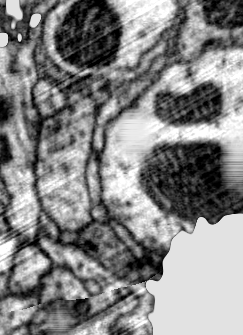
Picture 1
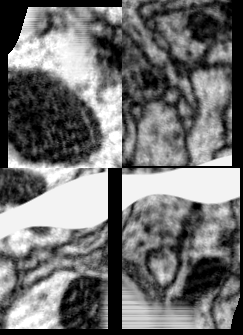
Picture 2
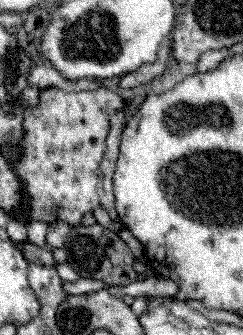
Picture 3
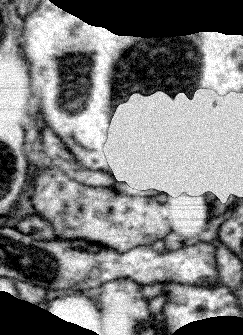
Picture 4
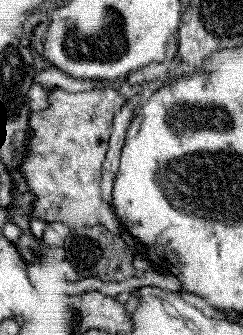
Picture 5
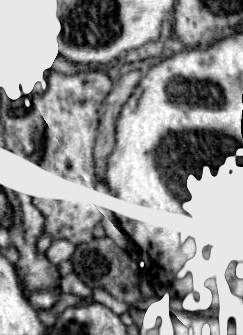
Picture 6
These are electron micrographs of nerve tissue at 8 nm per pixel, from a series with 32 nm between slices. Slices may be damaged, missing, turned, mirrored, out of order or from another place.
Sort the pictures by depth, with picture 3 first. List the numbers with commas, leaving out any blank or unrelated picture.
3, 5, 6, 4, 2, 1

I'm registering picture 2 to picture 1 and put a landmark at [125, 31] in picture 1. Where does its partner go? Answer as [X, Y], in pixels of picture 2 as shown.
[55, 302]

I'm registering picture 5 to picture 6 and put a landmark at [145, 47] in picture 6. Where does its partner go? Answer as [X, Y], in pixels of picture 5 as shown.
[151, 67]

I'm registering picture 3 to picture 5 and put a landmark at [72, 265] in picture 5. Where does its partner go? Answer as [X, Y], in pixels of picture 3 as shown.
[75, 264]

